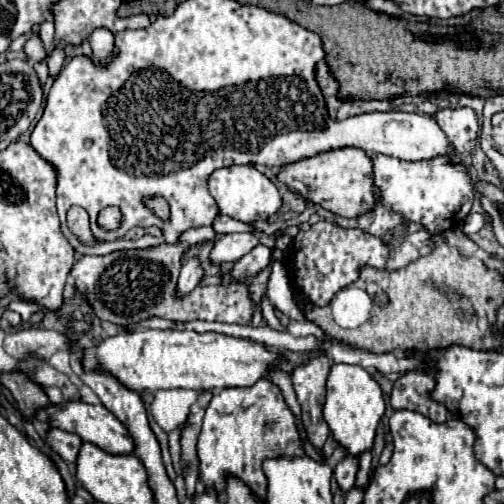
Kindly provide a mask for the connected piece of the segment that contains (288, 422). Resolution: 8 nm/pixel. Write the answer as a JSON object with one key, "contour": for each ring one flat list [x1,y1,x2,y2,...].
{"contour":[[260,378,254,386,224,388,212,396,210,404,206,406,204,424,202,424,202,432,198,438,200,478,206,486,214,488,220,494,226,486,226,476,238,476,252,488,252,492,256,496,266,498,266,476,262,472,262,460,270,458,270,456,278,456,278,454,304,456,304,450,302,450,298,428,294,424,294,414,288,410,286,402,274,382,270,382,268,378]]}

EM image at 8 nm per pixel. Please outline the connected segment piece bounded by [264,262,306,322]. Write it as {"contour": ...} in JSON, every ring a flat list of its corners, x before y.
{"contour":[[274,262,272,264,272,274,270,274,268,282,266,282,264,296,270,300,270,304,276,310,280,310,282,314,286,314,288,318,298,320,298,322,304,322,306,320,302,308,292,298,292,288,290,288,288,272,282,266,282,262]]}

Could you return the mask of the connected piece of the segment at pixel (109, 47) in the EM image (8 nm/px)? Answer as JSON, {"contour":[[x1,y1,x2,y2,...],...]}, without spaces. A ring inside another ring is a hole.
{"contour":[[96,28,90,38,88,38,92,52,94,52,94,60,98,64,104,64,112,58,112,50,114,50,114,34,108,28]]}

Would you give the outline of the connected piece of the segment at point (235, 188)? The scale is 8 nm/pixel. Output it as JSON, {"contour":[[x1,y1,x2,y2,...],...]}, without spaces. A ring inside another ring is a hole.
{"contour":[[228,166,218,168,208,178,208,190,214,196,220,214,226,214,240,222,258,222,268,220,274,216,282,206,282,196,274,182,270,182,262,172,258,172,254,166]]}

